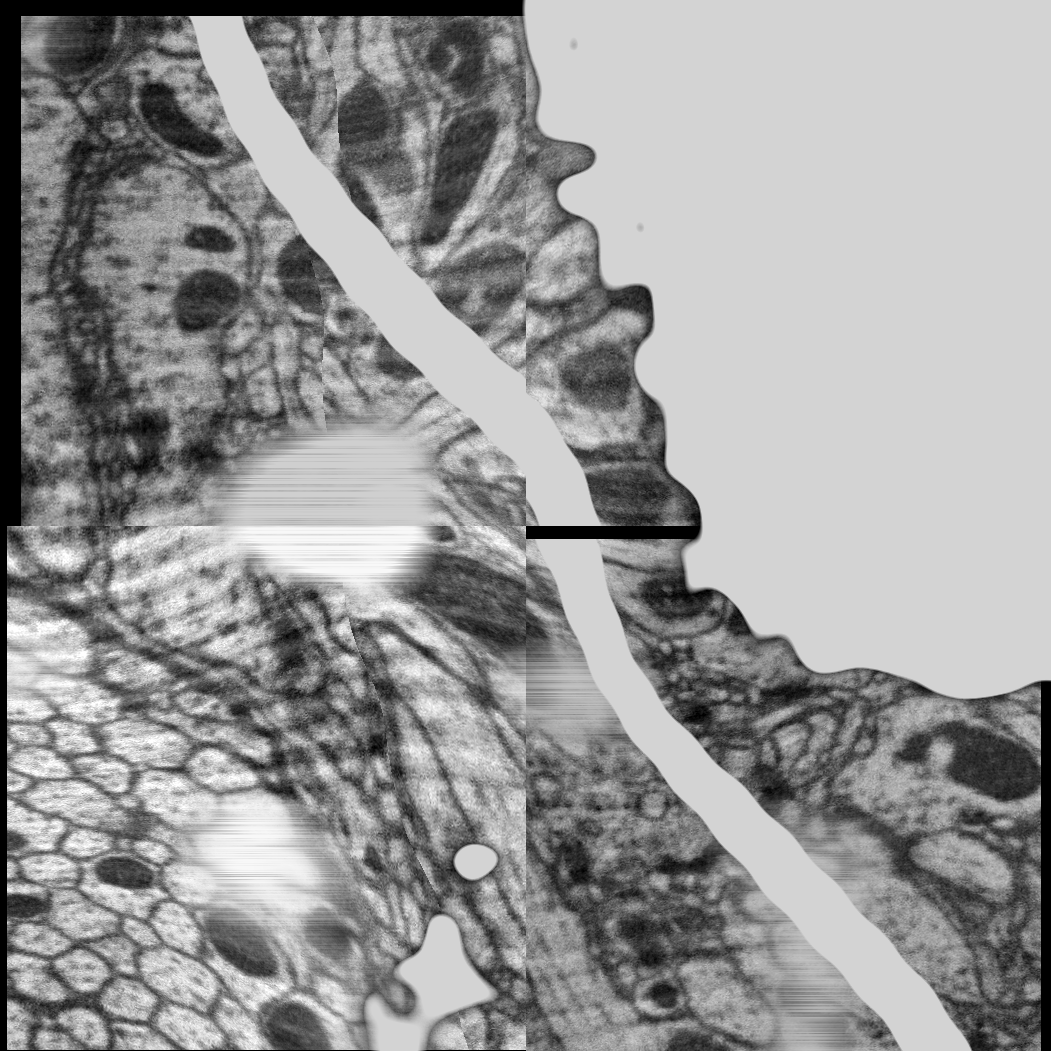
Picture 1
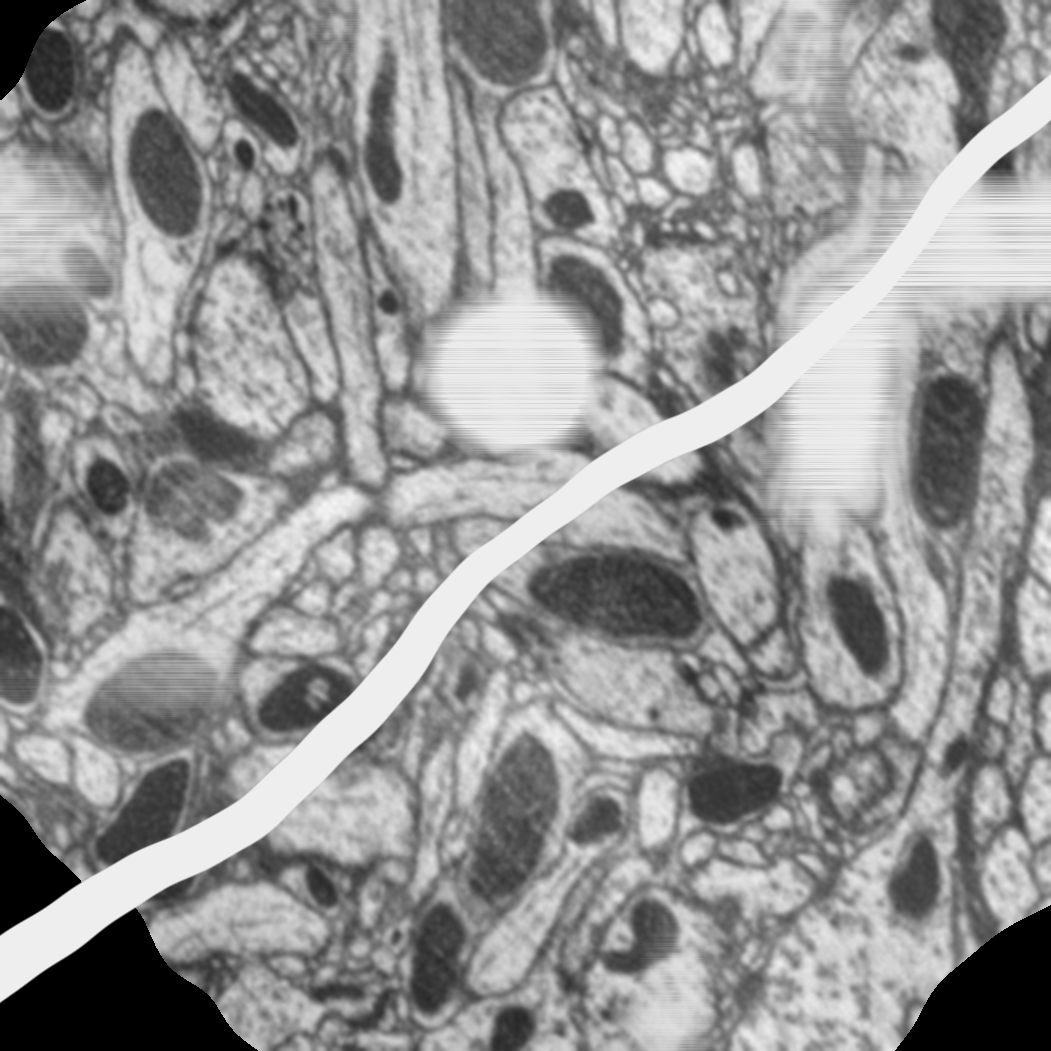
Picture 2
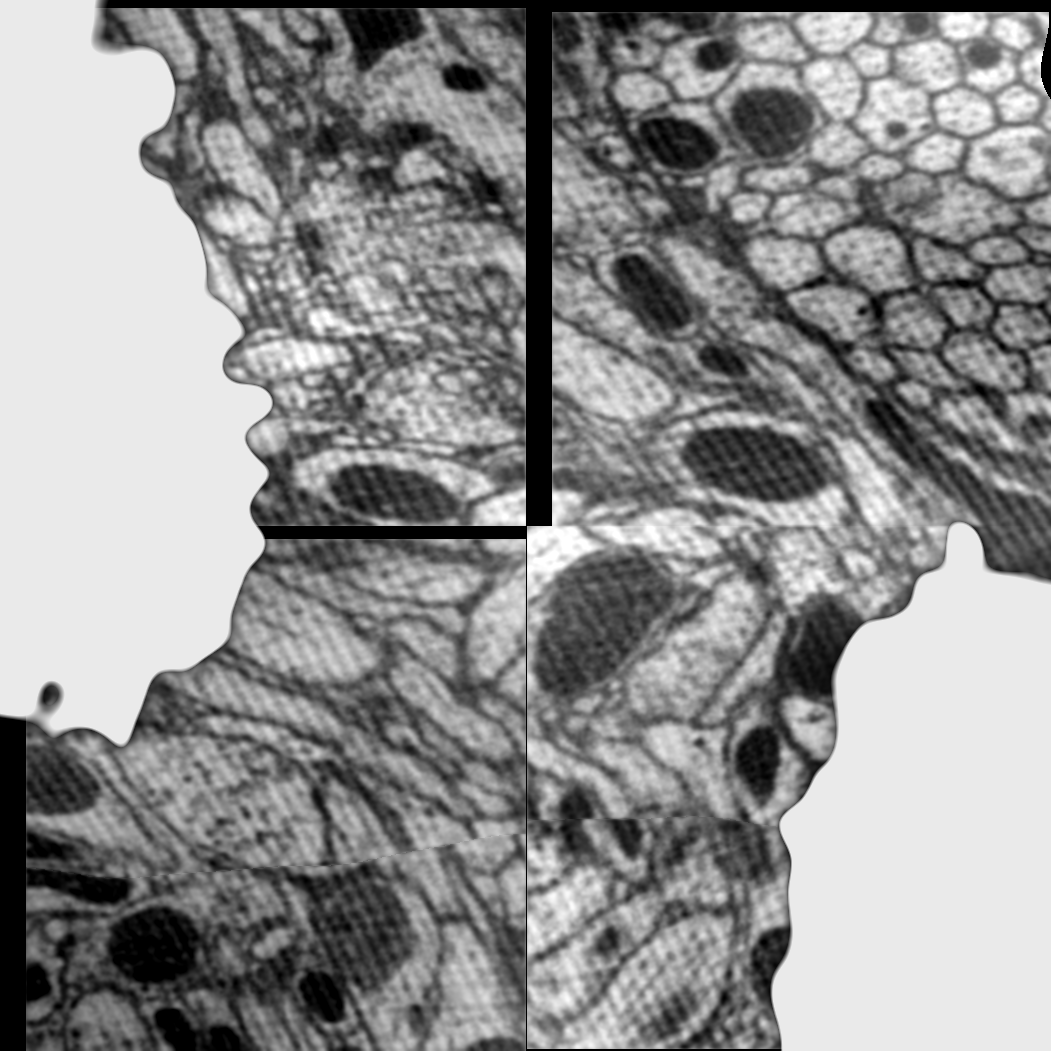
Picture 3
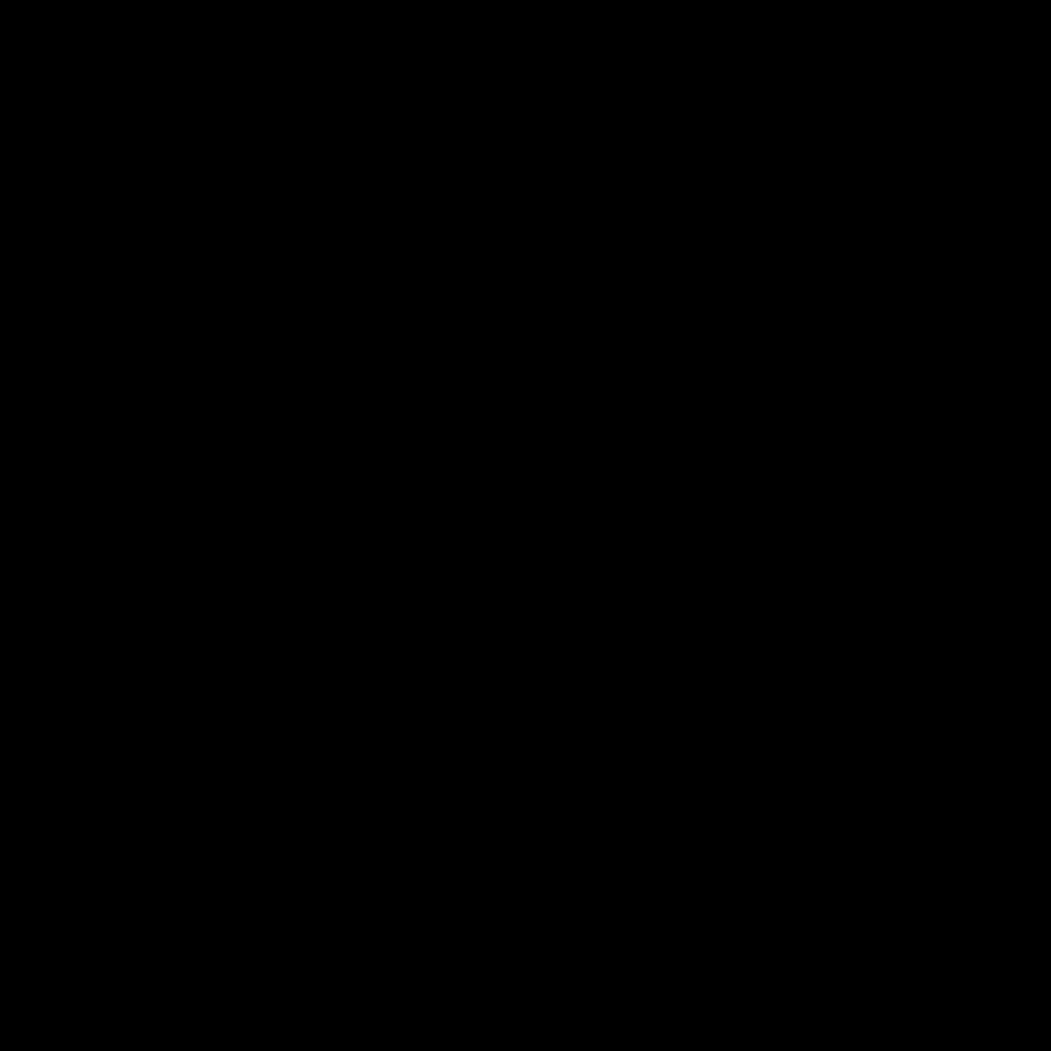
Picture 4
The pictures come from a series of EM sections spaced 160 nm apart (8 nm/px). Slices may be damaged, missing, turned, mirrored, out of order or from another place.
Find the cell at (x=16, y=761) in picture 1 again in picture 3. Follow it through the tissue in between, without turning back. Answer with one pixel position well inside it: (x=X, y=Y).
(x=1000, y=250)

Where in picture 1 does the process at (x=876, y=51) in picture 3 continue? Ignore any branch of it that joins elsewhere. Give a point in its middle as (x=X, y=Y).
(x=139, y=932)

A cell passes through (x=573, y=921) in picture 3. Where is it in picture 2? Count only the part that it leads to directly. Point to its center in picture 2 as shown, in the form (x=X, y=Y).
(x=280, y=630)

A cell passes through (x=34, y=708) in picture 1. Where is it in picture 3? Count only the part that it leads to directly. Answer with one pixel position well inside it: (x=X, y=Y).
(x=1017, y=327)

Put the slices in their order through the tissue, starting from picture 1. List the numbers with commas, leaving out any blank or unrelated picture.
1, 2, 3

